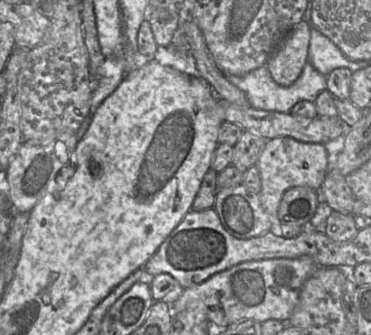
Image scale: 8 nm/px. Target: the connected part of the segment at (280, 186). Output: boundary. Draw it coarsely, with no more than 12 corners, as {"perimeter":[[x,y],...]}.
{"perimeter":[[267,139],[255,164],[259,199],[276,219],[284,192],[319,190],[324,144]]}

